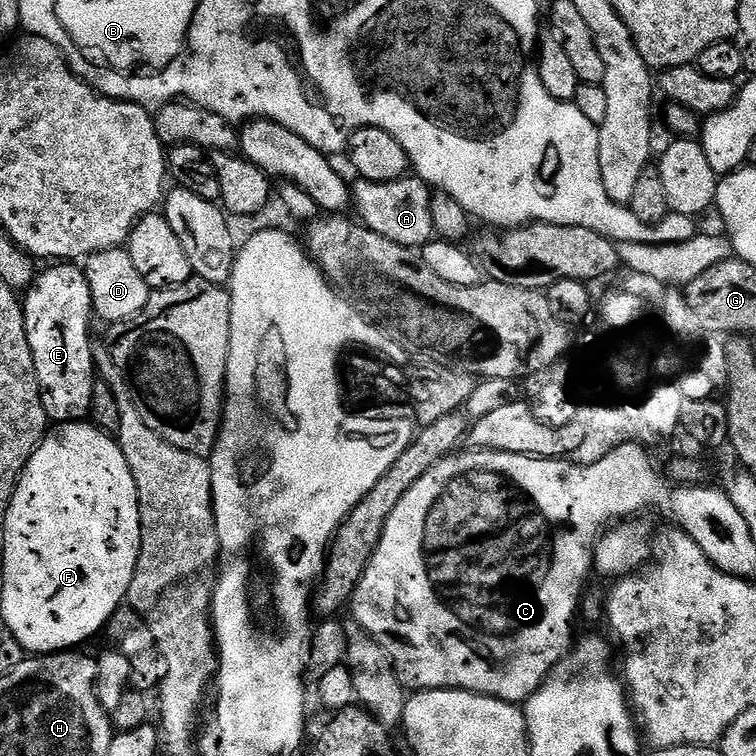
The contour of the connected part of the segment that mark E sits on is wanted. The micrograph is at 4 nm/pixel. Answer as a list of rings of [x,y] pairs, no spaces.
[[[56,262],[39,273],[23,297],[26,342],[34,354],[34,370],[38,374],[42,406],[49,421],[57,425],[84,422],[92,415],[90,402],[98,382],[96,364],[92,360],[92,324],[94,313],[90,286],[83,267],[72,262]]]

